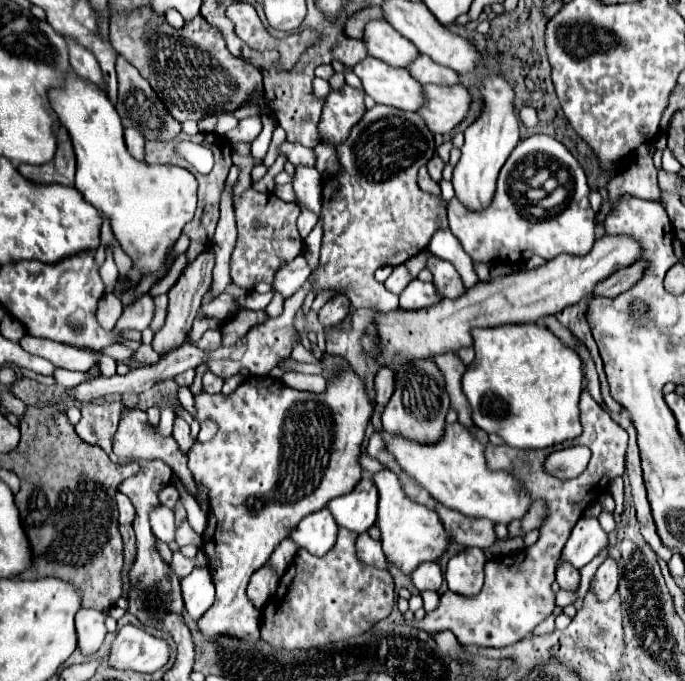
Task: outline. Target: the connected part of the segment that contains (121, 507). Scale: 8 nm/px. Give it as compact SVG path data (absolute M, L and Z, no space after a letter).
M118 492L116 494L116 504L118 504L118 514L120 514L118 522L124 524L124 526L130 526L132 520L134 520L134 506L132 506L132 502L122 492Z

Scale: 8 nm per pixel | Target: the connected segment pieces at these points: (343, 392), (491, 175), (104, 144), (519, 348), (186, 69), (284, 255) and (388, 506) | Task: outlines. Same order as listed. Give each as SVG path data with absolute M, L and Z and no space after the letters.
M352 368L334 372L326 392L322 394L288 388L270 376L250 376L230 396L202 392L194 400L198 422L212 418L218 424L216 436L206 444L196 442L188 454L188 468L194 482L206 486L208 490L210 512L208 528L202 534L202 550L208 558L208 568L216 586L216 600L198 620L198 630L208 642L216 642L220 636L258 642L260 612L246 596L248 580L270 560L274 548L298 526L304 516L322 510L332 498L348 494L360 482L362 468L358 458L364 430L372 412L370 402L362 378Z
M486 76L478 88L480 88L480 94L484 96L484 110L480 118L464 132L466 142L462 146L462 158L458 166L454 168L454 176L452 176L456 198L462 202L466 210L472 210L472 212L480 212L490 206L494 198L494 190L496 190L498 172L520 140L518 138L520 120L512 106L512 100L514 100L512 86L508 86L508 82L502 76Z
M74 72L68 74L64 88L50 90L50 102L74 144L78 158L76 188L88 204L108 218L116 240L132 258L132 266L142 276L156 274L160 280L168 272L168 260L184 224L194 216L196 178L180 166L148 164L130 158L124 144L124 128L112 102L94 84L82 82Z
M504 324L504 326L496 326L496 328L474 328L472 330L472 336L474 336L474 350L476 350L476 358L472 362L472 366L466 368L466 374L462 378L462 388L464 388L464 394L472 406L472 420L478 428L482 428L484 432L488 434L498 434L504 438L504 442L512 448L548 448L548 446L554 446L554 444L560 444L564 440L572 440L576 436L582 434L582 426L580 426L580 410L578 410L578 402L580 402L580 394L582 394L582 380L584 380L584 374L582 374L582 360L578 358L578 354L568 348L558 336L554 336L546 326L540 326L540 324Z
M138 8L130 16L116 16L110 20L110 42L114 50L124 56L140 74L150 82L154 92L166 104L170 114L184 120L202 120L206 116L216 116L222 112L234 112L250 100L254 94L262 94L262 76L254 66L234 58L224 42L222 32L216 26L210 26L202 16L192 18L184 28L174 30L162 16L156 16L150 8Z
M248 188L246 192L242 192L242 196L234 198L234 214L236 214L238 242L230 258L232 282L248 292L258 282L272 284L274 274L284 264L294 260L304 248L304 242L296 228L296 218L300 214L298 204L282 202L272 192L256 192L254 188Z
M382 470L372 476L378 492L380 492L380 502L378 502L378 528L382 532L382 548L384 554L390 562L394 562L404 574L412 574L412 570L426 562L426 560L436 560L446 554L450 548L450 538L448 532L442 526L440 516L436 510L426 508L420 502L414 502L406 496L402 482L398 476L390 470Z

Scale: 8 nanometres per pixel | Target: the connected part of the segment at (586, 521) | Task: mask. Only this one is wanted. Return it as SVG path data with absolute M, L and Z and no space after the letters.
M580 518L580 520L576 522L576 526L572 528L572 532L570 532L570 538L568 538L568 542L566 542L566 546L564 546L562 554L560 554L560 562L572 564L574 568L582 568L582 566L586 566L586 564L600 552L600 548L604 548L606 544L608 544L608 534L602 530L602 526L598 524L598 520L596 520L596 518Z

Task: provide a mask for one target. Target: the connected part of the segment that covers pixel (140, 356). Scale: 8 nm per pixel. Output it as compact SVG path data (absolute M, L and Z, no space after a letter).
M141 344L136 353L132 355L132 358L145 366L157 363L161 356L155 352L151 344Z

